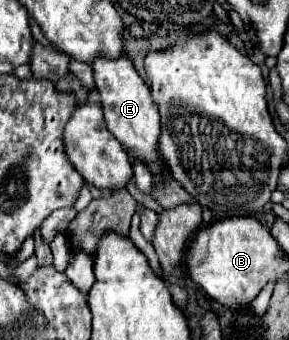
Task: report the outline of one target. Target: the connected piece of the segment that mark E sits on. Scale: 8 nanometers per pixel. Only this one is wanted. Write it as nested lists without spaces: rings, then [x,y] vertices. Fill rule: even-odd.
[[[123,52],[123,58],[115,58],[115,60],[107,60],[107,58],[95,58],[93,66],[93,78],[95,78],[95,86],[101,94],[101,104],[103,104],[103,112],[105,112],[105,122],[109,132],[125,146],[125,150],[129,150],[135,158],[145,160],[155,178],[163,176],[163,164],[159,158],[159,150],[157,150],[157,138],[159,138],[159,112],[157,106],[151,98],[151,92],[147,88],[147,84],[143,82],[143,78],[137,74],[137,70],[133,68],[131,58],[127,56],[127,52]]]

